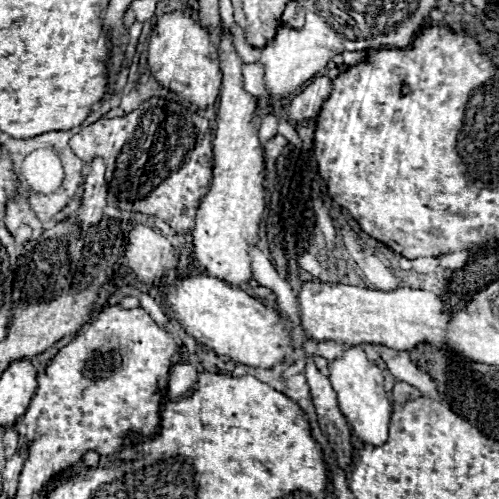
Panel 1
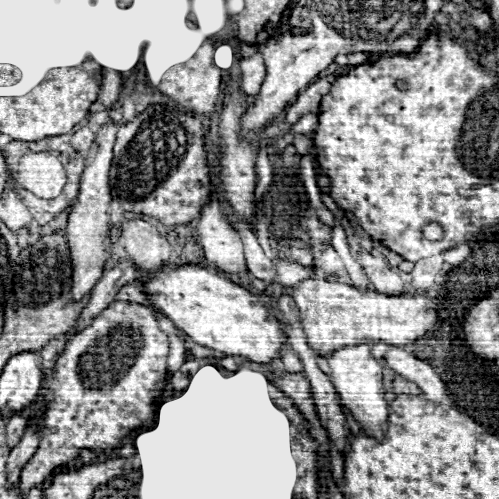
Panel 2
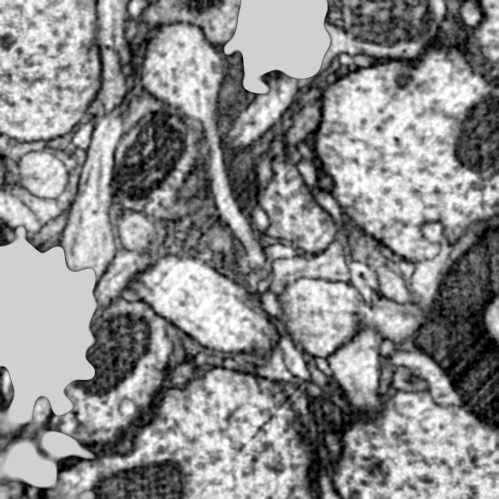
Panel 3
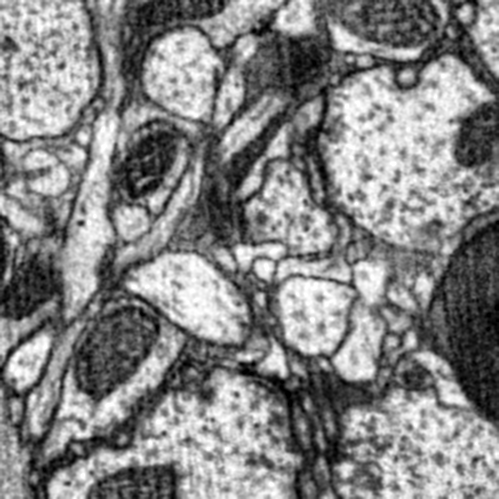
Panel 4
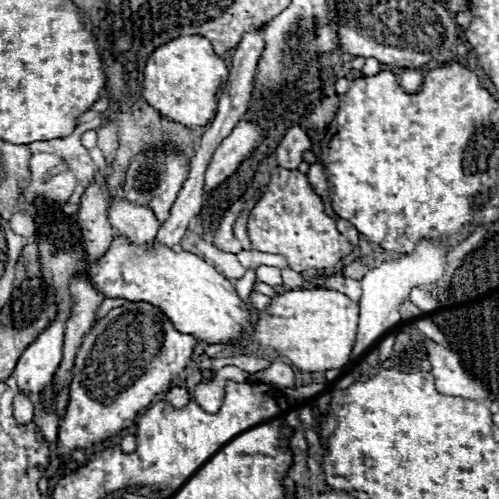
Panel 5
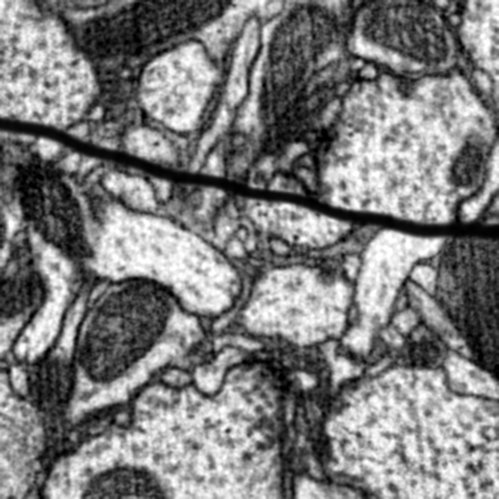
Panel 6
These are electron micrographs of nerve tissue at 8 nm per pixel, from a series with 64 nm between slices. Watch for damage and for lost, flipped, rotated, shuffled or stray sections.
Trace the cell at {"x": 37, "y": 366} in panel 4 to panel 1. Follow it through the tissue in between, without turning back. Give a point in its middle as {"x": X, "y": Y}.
{"x": 13, "y": 393}

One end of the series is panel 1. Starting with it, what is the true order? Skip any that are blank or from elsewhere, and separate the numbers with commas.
1, 2, 3, 4, 5, 6

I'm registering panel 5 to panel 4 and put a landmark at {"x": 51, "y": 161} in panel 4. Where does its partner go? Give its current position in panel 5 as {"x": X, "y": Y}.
{"x": 53, "y": 165}

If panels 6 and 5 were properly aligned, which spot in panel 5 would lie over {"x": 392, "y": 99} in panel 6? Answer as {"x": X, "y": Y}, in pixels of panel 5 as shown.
{"x": 398, "y": 94}

